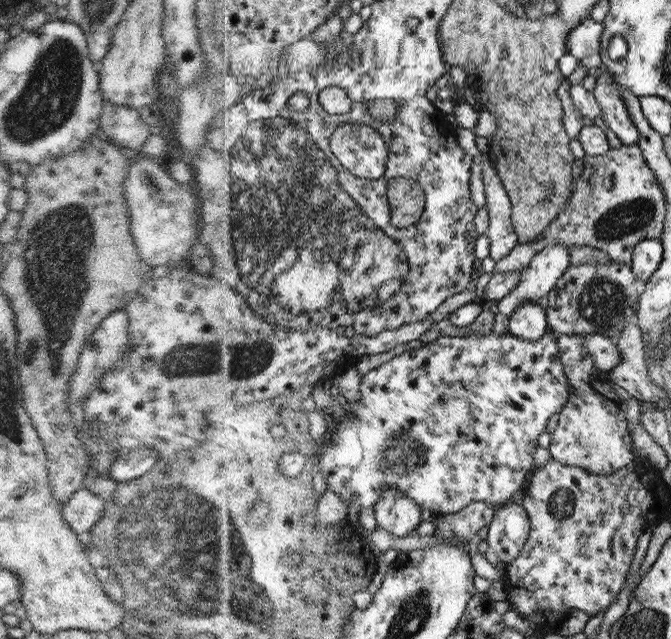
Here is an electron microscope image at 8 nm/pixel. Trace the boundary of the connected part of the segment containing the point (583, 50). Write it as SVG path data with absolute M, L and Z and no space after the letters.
M591 18L584 19L567 36L567 53L574 58L583 59L599 54L603 24Z

